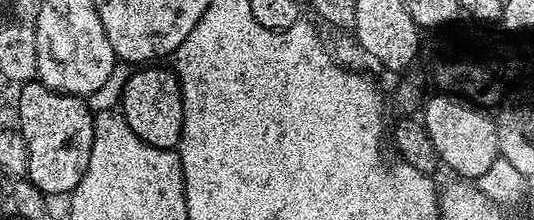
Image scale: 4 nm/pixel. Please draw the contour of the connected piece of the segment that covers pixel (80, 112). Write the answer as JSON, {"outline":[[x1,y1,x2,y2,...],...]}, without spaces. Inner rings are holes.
{"outline":[[40,81,23,84,17,110,17,130,25,137,29,149,26,178,47,197,70,196,89,165,95,124,93,112,80,96,55,92]]}

